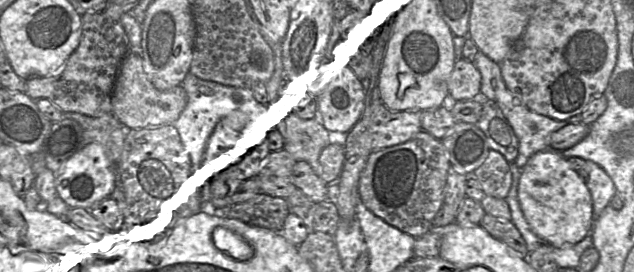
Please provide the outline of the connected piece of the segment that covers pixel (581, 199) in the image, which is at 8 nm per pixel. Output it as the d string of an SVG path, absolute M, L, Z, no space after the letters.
M548 148L532 155L522 168L518 199L532 230L555 247L566 248L583 240L593 229L592 197L586 183L570 167L561 151Z

